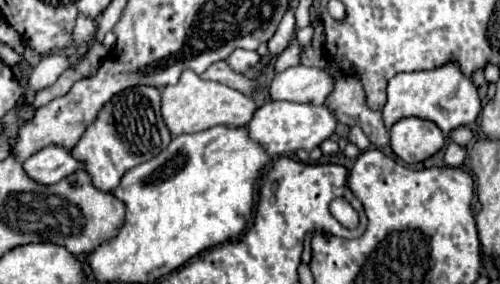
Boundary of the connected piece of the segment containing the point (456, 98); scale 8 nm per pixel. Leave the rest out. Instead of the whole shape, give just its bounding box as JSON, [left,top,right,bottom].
[382,62,480,134]

